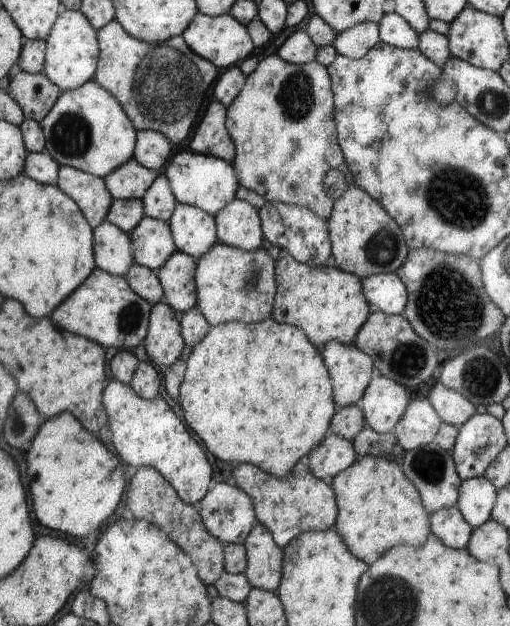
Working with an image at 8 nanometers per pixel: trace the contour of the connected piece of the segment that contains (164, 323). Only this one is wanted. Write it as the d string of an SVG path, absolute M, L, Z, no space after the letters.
M165 301L152 304L151 311L148 336L144 340L145 351L155 365L165 368L179 359L179 351L183 347L179 321L172 306Z

